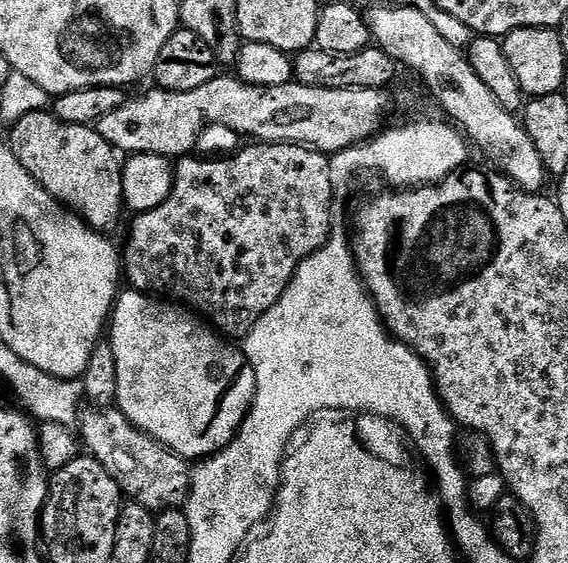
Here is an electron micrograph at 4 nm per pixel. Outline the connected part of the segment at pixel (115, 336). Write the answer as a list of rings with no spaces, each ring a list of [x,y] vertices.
[[[123,289],[108,322],[108,341],[112,356],[116,356],[116,406],[137,430],[143,430],[161,446],[167,446],[187,460],[205,460],[236,437],[254,402],[254,369],[239,347],[237,350],[229,346],[226,343],[229,341],[195,311],[158,296],[143,294],[141,290]]]

